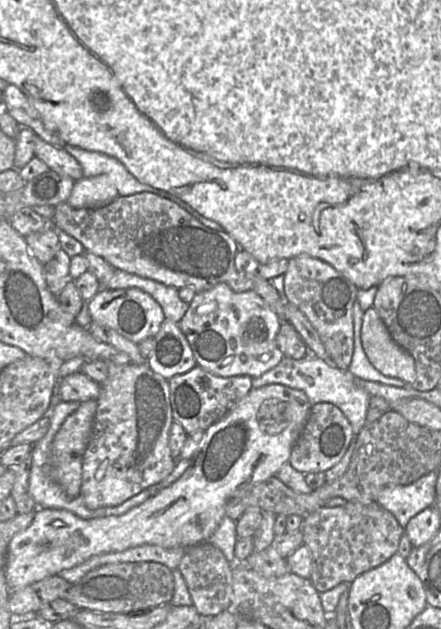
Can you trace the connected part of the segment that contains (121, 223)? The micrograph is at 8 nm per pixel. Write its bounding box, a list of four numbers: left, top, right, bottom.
[52,192,285,320]

